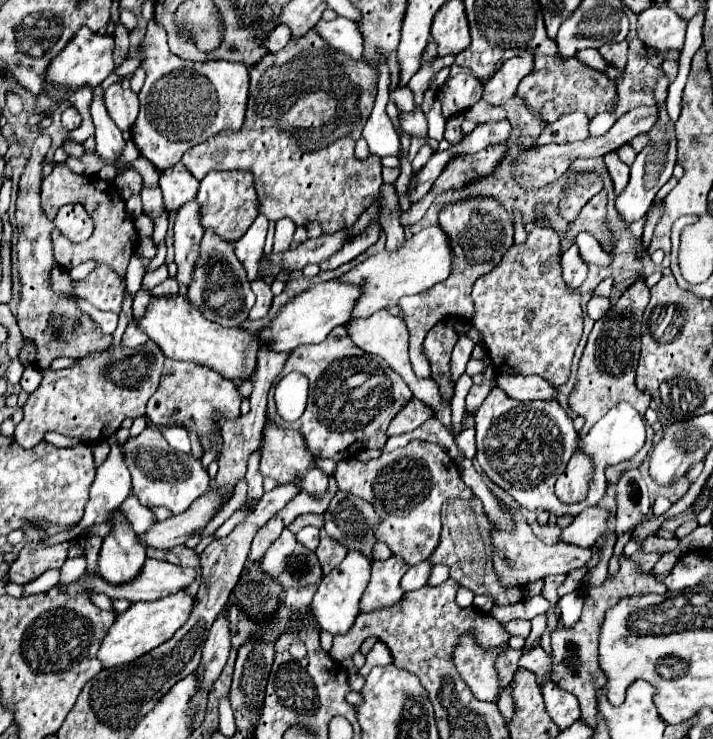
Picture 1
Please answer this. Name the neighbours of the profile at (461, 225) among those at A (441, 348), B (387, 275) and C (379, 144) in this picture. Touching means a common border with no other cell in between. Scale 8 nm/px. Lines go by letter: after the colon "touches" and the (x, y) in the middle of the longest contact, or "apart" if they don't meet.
A: touches (423, 344)
B: touches (437, 282)
C: apart

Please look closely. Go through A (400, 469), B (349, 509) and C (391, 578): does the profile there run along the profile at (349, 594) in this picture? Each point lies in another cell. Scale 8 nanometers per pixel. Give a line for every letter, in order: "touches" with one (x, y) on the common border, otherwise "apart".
A: apart
B: touches (361, 552)
C: touches (366, 586)

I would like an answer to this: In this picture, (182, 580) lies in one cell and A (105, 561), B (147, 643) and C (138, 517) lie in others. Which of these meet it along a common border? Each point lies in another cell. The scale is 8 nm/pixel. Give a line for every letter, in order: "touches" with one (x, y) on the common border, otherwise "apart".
A: touches (123, 582)
B: touches (158, 598)
C: apart

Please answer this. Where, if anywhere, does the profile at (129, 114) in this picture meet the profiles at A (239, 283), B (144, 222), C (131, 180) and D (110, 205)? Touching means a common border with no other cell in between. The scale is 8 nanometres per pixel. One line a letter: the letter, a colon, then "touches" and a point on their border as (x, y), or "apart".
A: apart
B: apart
C: apart
D: apart

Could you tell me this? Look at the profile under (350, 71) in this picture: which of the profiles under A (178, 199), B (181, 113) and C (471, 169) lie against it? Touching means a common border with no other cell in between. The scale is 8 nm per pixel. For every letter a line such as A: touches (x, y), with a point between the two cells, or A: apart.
A: touches (190, 171)
B: touches (227, 129)
C: apart

